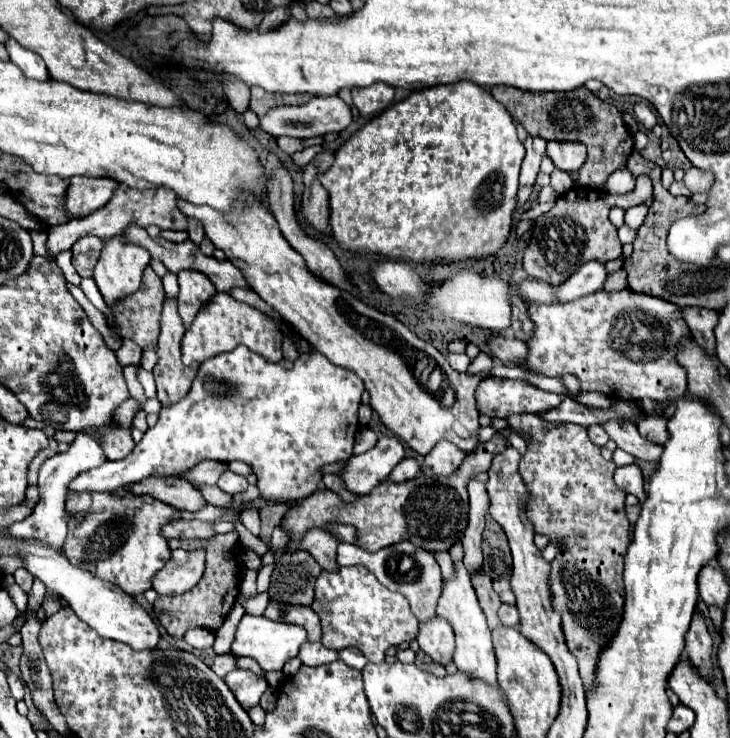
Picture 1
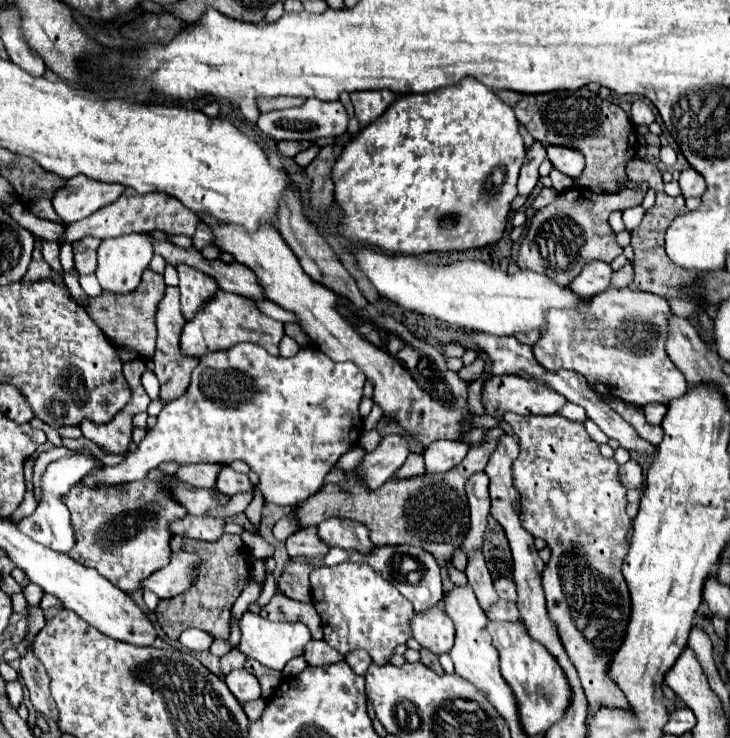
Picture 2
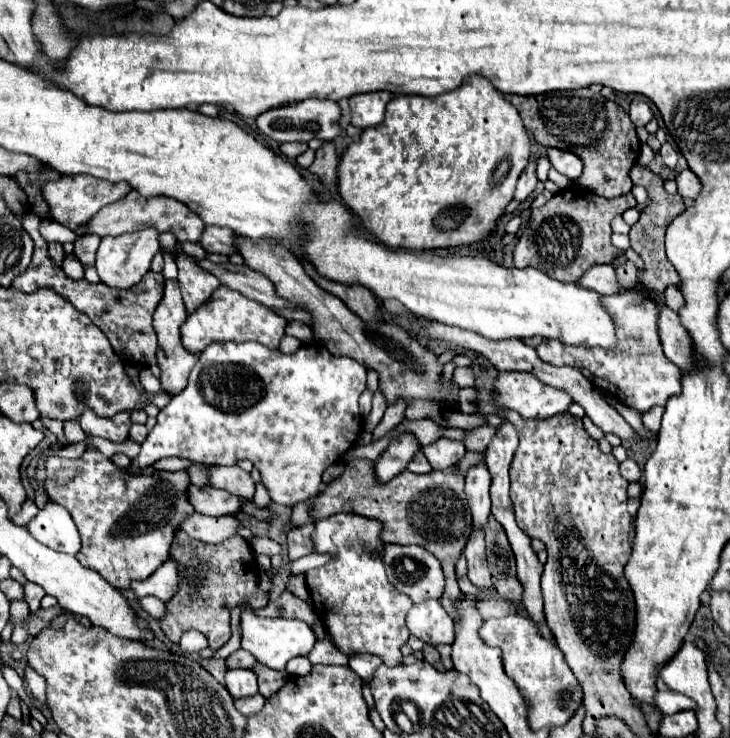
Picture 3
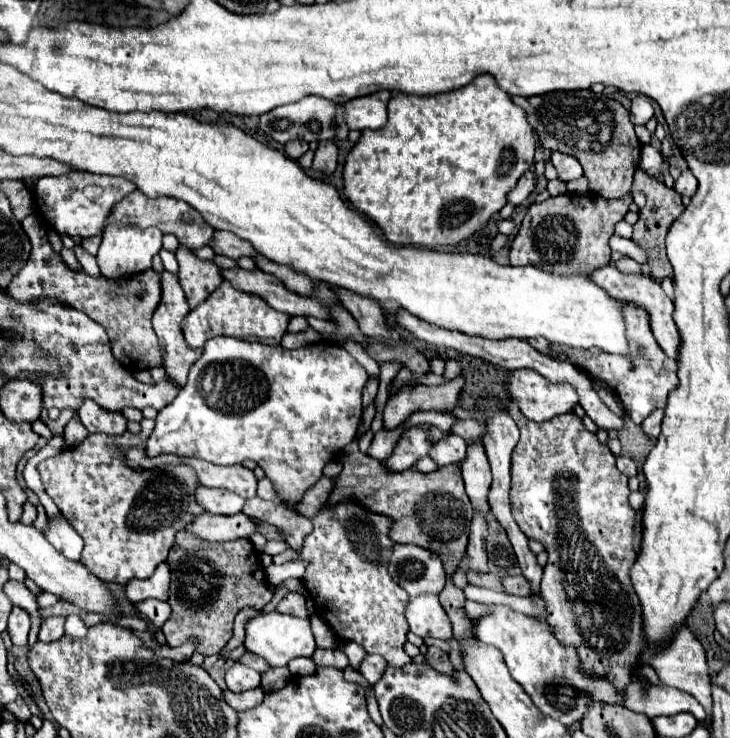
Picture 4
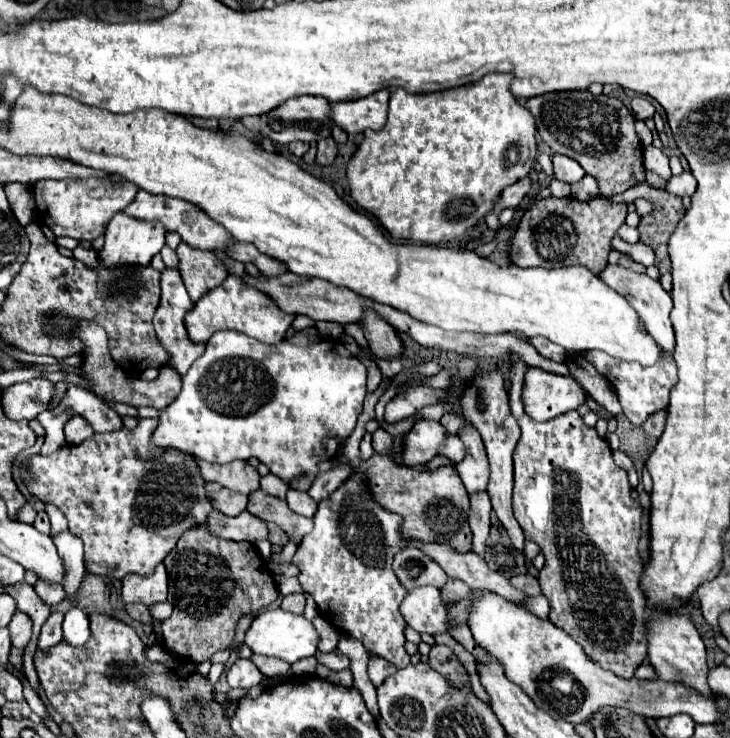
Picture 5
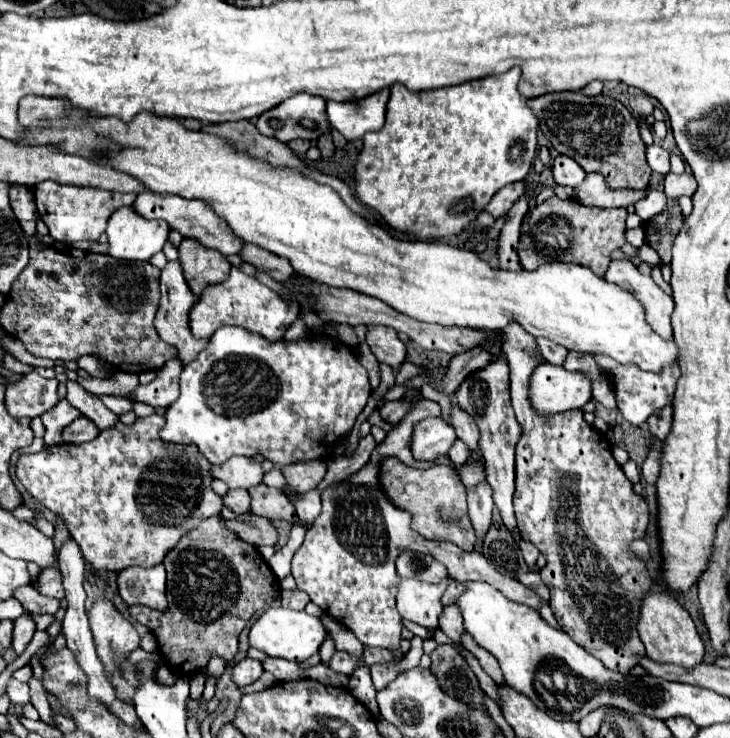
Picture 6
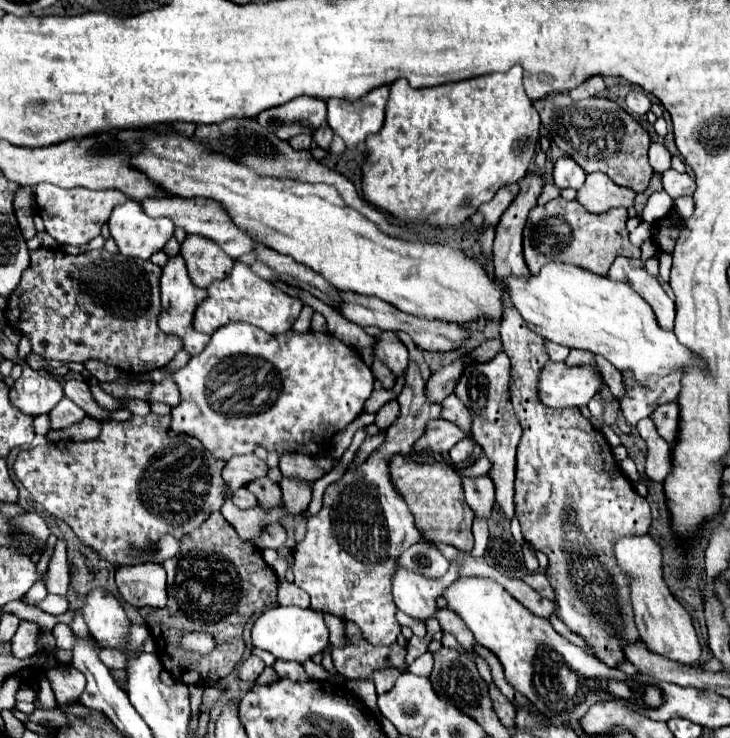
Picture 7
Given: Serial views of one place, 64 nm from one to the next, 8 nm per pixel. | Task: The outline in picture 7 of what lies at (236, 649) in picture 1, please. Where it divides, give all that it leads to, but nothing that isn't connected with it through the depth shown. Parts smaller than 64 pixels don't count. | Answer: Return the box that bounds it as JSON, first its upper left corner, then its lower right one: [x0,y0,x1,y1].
[252,606,328,662]

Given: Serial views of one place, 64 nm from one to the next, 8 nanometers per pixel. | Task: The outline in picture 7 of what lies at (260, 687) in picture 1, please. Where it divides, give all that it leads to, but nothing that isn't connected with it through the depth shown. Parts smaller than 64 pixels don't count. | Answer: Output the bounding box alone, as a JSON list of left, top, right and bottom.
[238,656,264,682]

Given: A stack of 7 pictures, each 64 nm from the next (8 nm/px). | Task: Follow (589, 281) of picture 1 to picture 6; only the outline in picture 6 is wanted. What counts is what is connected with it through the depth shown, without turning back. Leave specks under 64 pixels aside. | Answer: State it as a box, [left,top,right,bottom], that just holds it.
[604,260,674,340]

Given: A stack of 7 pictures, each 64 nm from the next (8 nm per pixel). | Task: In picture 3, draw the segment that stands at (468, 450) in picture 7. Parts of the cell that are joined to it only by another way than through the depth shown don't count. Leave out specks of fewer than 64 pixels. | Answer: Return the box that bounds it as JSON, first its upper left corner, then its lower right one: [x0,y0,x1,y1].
[422,438,466,470]

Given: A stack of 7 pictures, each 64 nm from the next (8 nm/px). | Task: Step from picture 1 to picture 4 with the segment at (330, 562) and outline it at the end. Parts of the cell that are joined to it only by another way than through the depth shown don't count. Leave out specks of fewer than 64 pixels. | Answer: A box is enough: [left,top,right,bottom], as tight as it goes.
[242,496,312,552]

